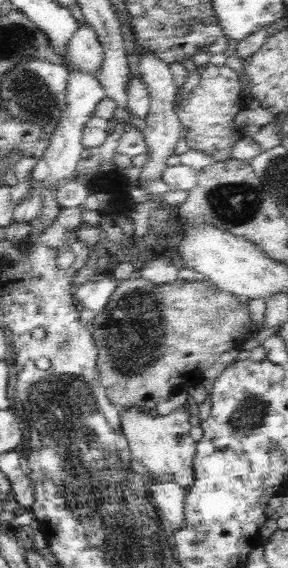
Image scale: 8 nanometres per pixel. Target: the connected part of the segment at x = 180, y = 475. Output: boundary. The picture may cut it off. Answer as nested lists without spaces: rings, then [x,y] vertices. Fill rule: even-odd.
[[[191,397],[167,416],[154,416],[149,412],[145,414],[137,409],[120,412],[121,426],[128,440],[132,459],[141,462],[146,472],[152,474],[156,481],[172,482],[180,486],[185,495],[189,494],[196,480],[194,459],[197,441],[189,435],[189,420],[194,412],[195,405]]]

